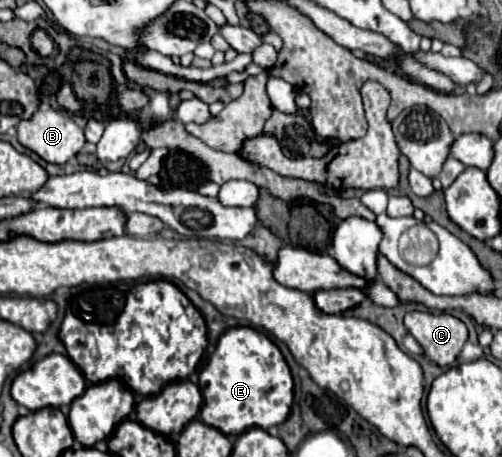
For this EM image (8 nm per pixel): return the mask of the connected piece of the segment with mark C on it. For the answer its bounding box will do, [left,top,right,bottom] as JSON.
[404,311,468,367]

